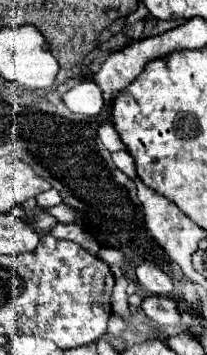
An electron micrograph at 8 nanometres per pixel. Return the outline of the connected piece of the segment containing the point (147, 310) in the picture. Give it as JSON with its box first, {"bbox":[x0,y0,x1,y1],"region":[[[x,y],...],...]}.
{"bbox":[142,296,181,330],"region":[[[150,296],[142,302],[142,310],[144,314],[158,322],[160,326],[164,328],[172,328],[172,330],[178,330],[180,328],[181,317],[178,314],[178,308],[176,304],[168,298],[168,296]]]}

